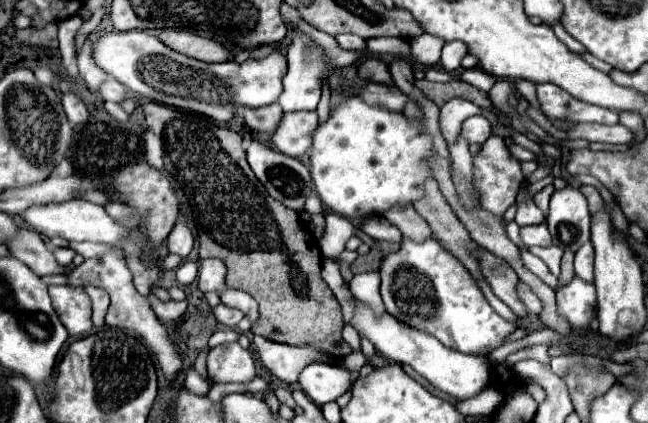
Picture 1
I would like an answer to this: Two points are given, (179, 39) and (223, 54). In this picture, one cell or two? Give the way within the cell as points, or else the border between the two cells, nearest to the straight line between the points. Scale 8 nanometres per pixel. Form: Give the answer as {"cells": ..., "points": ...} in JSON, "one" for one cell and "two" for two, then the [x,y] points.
{"cells":"one","points":[[201,47]]}

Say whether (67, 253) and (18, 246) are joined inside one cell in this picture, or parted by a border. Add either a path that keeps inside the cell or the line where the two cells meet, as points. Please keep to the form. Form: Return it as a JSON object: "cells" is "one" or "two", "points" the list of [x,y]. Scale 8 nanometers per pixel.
{"cells":"two","points":[[53,250],[55,260],[57,260],[57,264],[59,264],[59,266],[64,266],[67,268]]}

